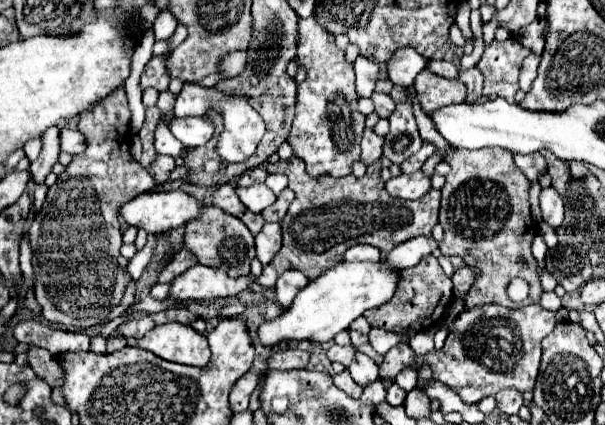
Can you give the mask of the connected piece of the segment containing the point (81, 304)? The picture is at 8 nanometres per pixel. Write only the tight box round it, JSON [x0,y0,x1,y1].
[30,89,160,329]

